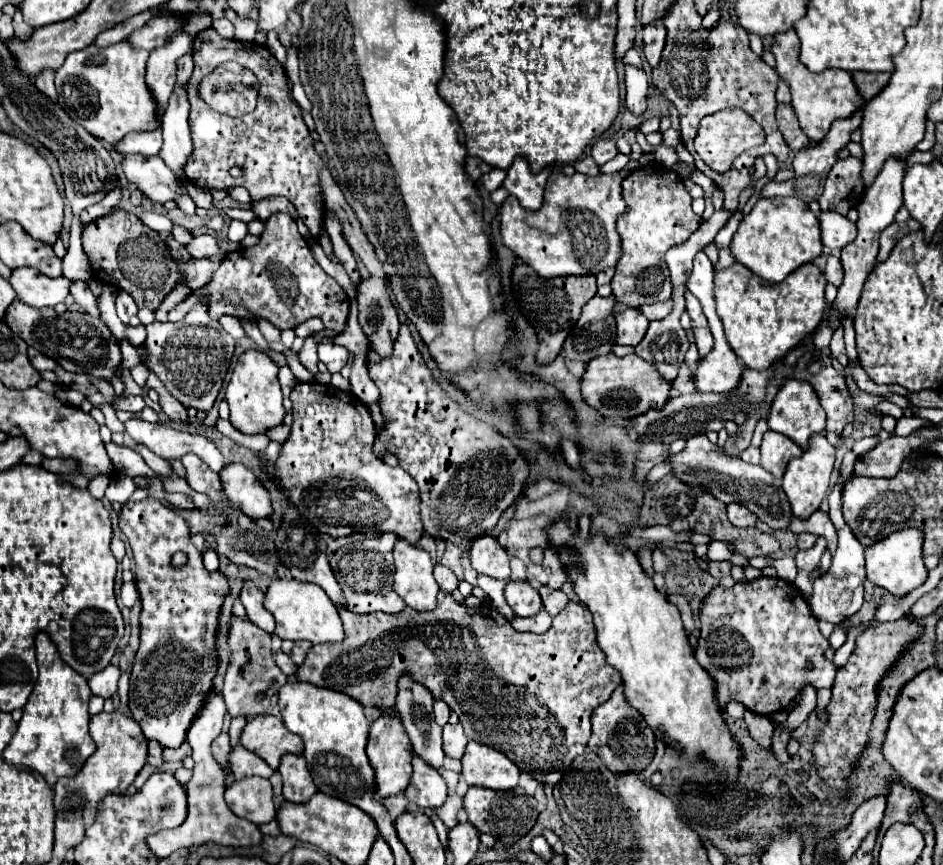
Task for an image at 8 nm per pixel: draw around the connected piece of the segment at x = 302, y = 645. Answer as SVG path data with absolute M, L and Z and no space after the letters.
M298 641L298 643L294 643L294 649L292 649L292 653L290 653L292 661L294 661L296 665L300 665L300 663L304 661L304 657L306 657L306 653L308 653L310 647L312 647L312 643L308 643L308 641Z

